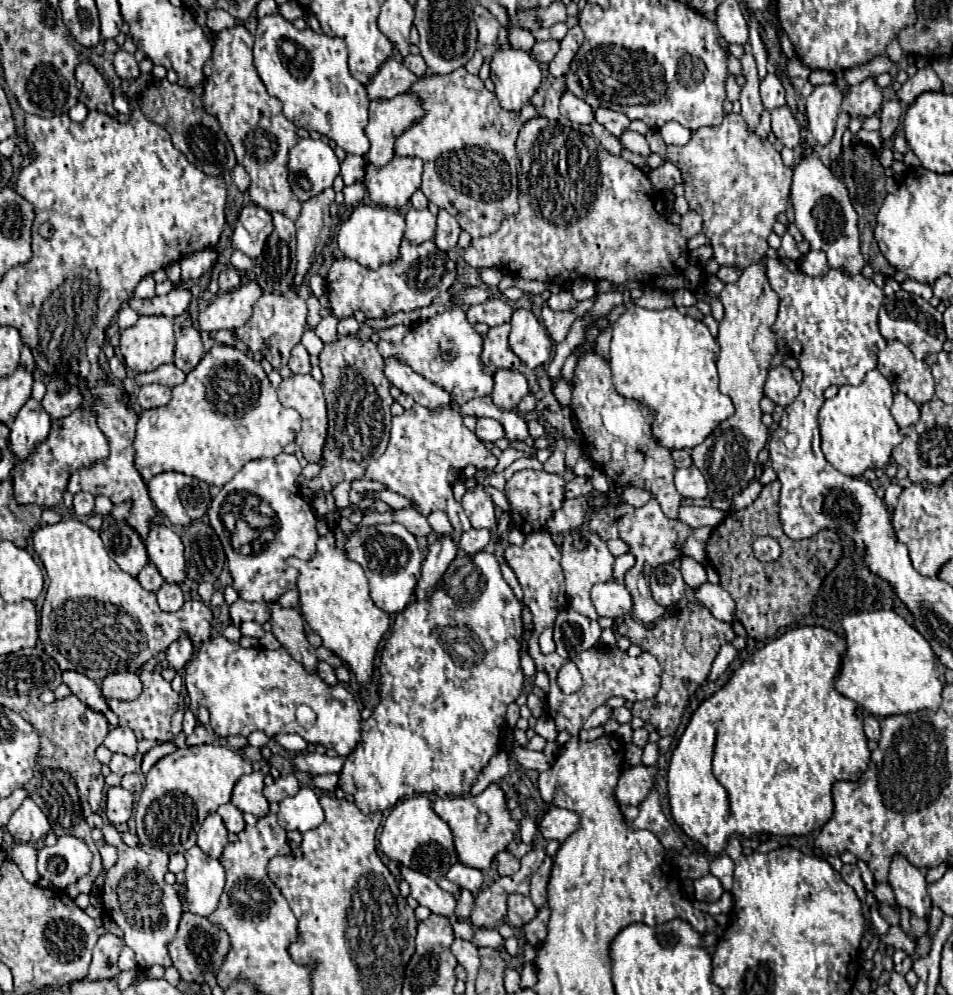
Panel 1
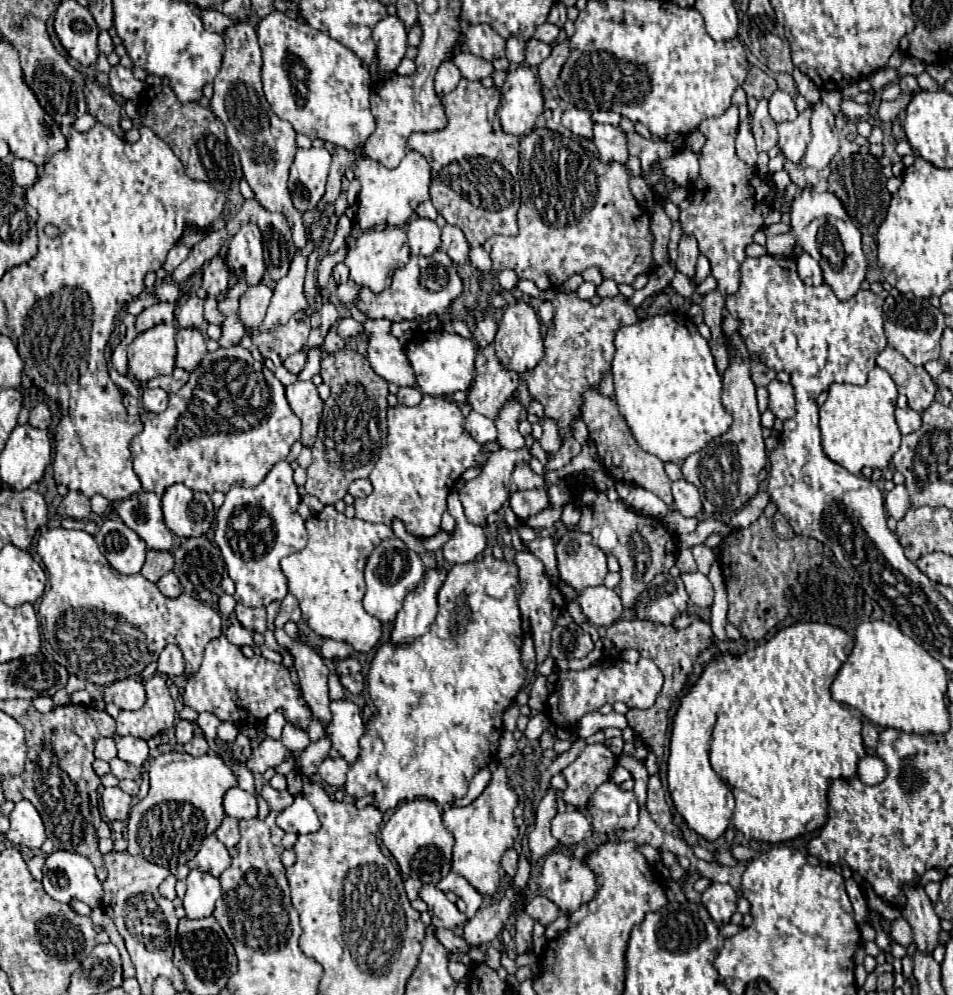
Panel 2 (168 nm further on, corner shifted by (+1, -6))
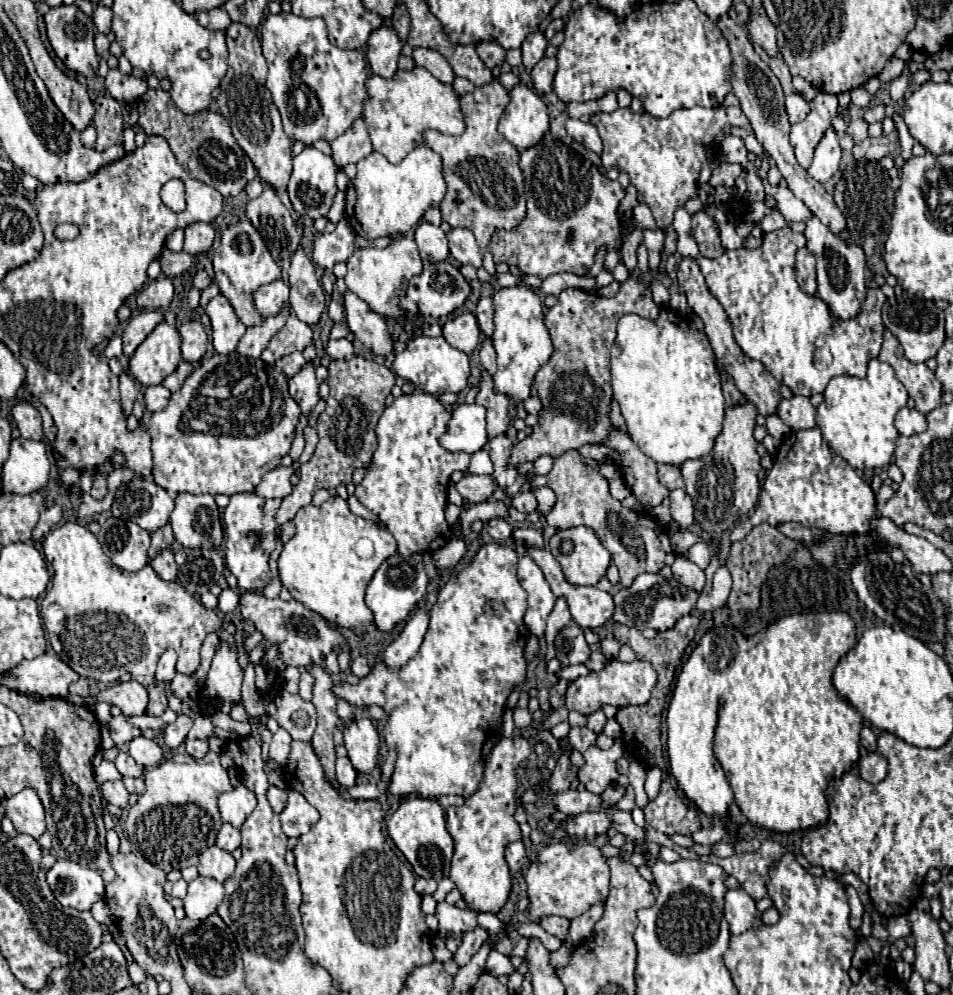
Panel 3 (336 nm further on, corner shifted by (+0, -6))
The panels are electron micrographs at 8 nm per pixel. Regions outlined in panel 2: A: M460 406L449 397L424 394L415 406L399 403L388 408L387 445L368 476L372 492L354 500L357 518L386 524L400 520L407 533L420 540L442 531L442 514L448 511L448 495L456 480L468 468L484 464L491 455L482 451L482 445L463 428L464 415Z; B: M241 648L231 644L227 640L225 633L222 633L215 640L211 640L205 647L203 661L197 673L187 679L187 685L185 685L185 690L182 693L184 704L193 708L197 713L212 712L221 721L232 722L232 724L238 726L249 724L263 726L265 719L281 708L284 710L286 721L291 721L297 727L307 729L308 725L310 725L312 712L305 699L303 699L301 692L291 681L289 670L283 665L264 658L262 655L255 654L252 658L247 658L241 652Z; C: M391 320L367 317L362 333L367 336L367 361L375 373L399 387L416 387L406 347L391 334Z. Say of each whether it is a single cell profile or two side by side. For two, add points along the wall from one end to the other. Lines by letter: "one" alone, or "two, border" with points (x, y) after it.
A: one
B: one
C: one

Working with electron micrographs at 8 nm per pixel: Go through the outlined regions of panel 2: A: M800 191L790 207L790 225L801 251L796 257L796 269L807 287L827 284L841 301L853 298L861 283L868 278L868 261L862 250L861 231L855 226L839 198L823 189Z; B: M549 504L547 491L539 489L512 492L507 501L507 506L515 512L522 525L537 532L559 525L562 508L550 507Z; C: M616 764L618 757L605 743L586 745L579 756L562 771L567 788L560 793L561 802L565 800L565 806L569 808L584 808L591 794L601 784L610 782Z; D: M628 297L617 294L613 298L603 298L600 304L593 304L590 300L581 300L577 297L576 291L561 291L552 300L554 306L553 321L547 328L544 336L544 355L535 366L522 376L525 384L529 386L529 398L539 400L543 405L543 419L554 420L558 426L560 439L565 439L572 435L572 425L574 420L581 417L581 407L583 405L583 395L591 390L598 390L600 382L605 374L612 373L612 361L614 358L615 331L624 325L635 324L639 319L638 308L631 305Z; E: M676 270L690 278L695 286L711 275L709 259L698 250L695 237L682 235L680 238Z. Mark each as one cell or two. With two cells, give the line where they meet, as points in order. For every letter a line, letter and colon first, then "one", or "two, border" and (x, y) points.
A: two, border (801, 250), (804, 250), (818, 264), (824, 283)
B: two, border (549, 507), (530, 515), (522, 523)
C: one
D: one
E: two, border (699, 252), (695, 266), (693, 279)

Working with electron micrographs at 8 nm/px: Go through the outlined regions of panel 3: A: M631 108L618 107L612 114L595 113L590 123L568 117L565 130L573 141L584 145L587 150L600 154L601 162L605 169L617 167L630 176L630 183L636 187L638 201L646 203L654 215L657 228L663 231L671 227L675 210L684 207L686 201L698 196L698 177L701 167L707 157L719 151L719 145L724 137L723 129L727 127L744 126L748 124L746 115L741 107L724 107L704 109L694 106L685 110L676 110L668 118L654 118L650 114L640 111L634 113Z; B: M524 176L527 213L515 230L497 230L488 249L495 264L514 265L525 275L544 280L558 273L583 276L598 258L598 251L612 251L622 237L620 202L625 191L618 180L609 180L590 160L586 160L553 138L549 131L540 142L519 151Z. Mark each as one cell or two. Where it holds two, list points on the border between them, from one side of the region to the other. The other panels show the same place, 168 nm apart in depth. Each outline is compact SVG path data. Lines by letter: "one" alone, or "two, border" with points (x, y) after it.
A: two, border (590, 123), (596, 128), (597, 134), (601, 139), (601, 155)
B: one

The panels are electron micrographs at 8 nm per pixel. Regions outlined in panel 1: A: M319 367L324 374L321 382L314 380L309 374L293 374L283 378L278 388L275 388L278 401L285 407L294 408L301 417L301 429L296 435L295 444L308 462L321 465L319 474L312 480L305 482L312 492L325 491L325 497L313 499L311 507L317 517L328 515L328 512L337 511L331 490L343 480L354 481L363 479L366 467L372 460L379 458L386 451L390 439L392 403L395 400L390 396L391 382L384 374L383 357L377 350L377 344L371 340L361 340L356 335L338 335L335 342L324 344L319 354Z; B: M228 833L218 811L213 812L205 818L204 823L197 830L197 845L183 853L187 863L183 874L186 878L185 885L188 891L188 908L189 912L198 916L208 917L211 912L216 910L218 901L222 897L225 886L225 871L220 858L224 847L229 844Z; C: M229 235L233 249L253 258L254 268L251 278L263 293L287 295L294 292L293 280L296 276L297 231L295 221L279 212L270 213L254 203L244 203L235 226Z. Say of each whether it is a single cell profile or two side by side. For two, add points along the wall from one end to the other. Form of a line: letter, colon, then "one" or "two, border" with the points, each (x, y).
A: two, border (322, 383), (321, 388), (326, 405), (328, 435), (323, 446), (323, 462), (320, 464)
B: two, border (196, 845), (211, 857), (219, 859)
C: two, border (271, 213), (273, 221), (272, 231), (267, 237), (261, 252), (253, 259)

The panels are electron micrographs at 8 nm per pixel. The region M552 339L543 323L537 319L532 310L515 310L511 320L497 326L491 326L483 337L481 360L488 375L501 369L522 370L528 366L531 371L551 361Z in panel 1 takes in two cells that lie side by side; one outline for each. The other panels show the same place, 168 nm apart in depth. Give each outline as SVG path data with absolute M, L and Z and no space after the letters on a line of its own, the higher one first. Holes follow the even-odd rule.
M515 310L509 323L509 344L524 368L531 371L551 361L552 339L532 310Z
M509 322L491 326L483 337L481 360L488 375L501 369L522 370L520 358L512 352L509 344Z

